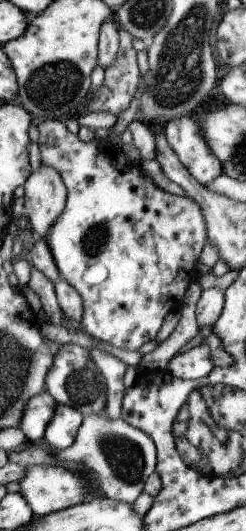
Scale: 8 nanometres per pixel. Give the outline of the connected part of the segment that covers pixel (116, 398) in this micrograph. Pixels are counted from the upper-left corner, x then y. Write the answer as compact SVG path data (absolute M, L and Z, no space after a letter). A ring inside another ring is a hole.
M96 347L90 349L90 356L93 359L93 365L97 366L97 371L101 373L106 383L105 409L101 415L119 419L126 389L123 384L123 375L128 365L107 351Z

